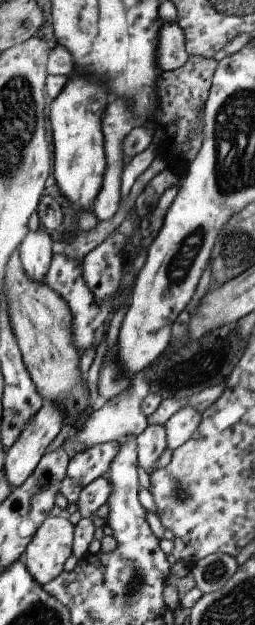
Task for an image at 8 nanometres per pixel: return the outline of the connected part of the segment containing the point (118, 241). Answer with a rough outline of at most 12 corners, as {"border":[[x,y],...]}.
{"border":[[112,232],[82,258],[82,278],[95,301],[119,287],[118,252]]}

